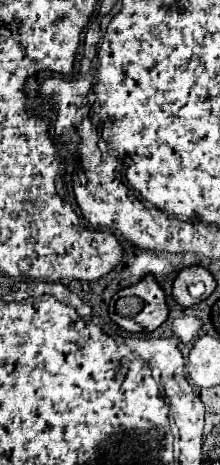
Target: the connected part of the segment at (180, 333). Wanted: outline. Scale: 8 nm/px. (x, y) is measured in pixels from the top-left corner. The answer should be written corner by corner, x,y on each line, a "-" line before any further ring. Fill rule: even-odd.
182,316
182,318
176,318
172,322
172,332
184,344
190,344
202,332
202,326
204,326
204,322
200,318
196,318
196,316

